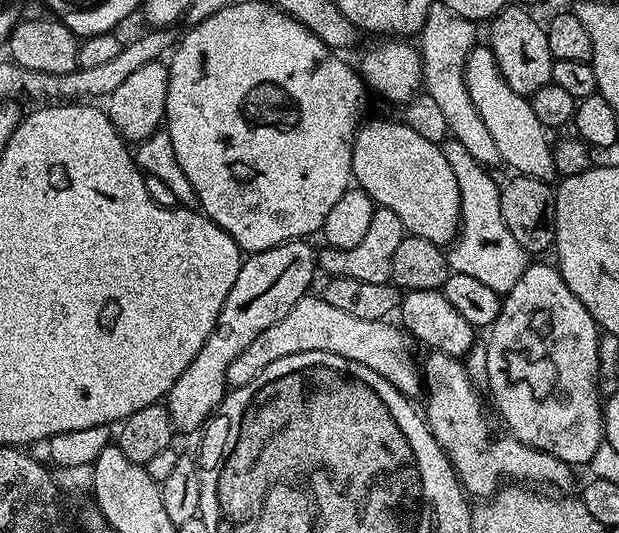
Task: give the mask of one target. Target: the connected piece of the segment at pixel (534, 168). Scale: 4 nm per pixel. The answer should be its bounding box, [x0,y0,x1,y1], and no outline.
[465,45,558,182]

